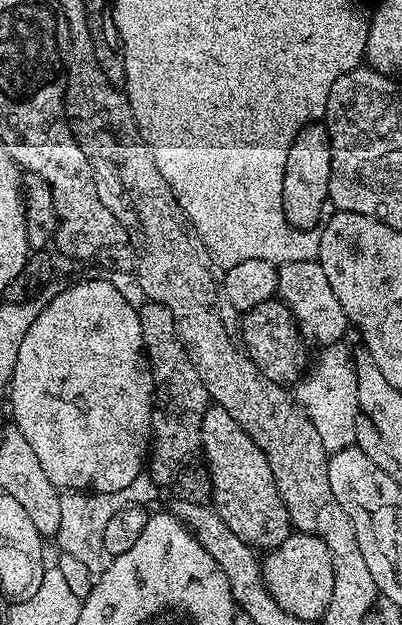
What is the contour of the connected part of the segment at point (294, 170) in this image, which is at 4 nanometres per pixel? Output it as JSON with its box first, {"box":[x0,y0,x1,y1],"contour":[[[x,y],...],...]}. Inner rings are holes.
{"box":[284,123,331,231],"contour":[[[322,123],[305,125],[296,135],[296,139],[292,139],[292,147],[288,147],[288,163],[284,167],[284,215],[295,231],[313,230],[310,228],[323,220],[322,208],[327,208],[328,205],[331,170],[330,132]]]}

